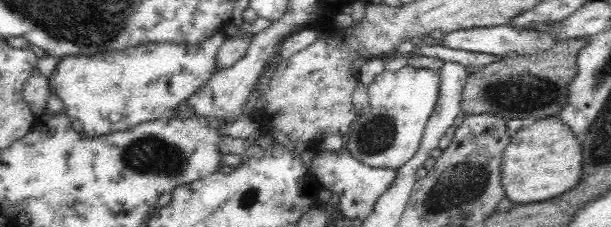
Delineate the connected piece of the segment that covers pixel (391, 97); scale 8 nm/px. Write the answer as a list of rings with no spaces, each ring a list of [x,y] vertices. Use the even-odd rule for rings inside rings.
[[[408,64],[396,72],[385,70],[382,74],[376,76],[368,87],[368,104],[371,105],[371,112],[356,117],[350,127],[350,132],[346,137],[343,137],[344,148],[353,158],[366,166],[392,170],[400,168],[406,160],[414,156],[420,146],[426,123],[436,106],[436,102],[438,102],[439,86],[439,71],[414,68]]]

